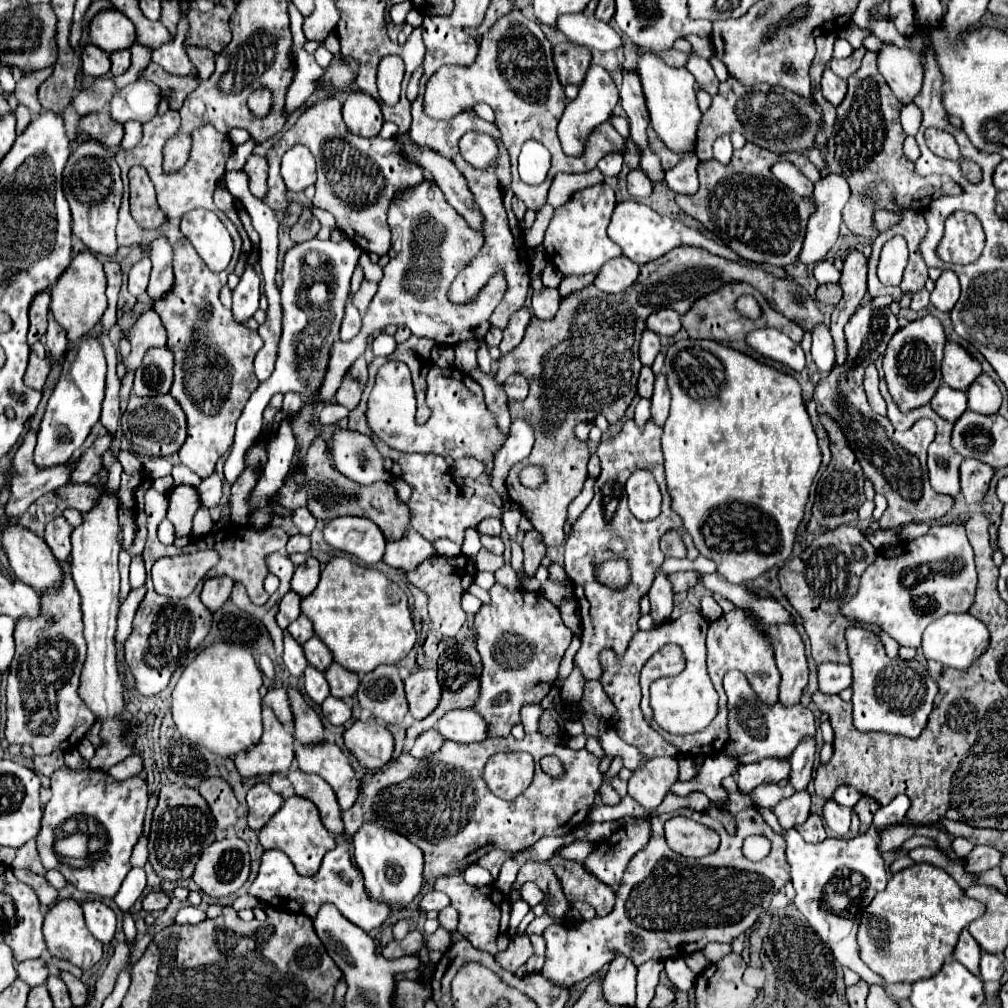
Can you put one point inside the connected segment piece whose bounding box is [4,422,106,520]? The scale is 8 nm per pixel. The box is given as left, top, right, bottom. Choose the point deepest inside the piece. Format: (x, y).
(29, 482)

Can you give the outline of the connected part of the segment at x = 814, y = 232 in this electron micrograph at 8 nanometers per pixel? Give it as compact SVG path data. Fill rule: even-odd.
M828 174L820 182L814 184L814 200L818 204L818 212L814 212L814 216L810 216L810 220L808 220L804 248L802 248L800 256L798 256L798 260L802 264L808 266L808 264L816 264L816 262L824 260L824 256L828 254L828 250L834 246L834 242L838 240L840 234L842 211L846 202L848 202L848 198L850 198L850 186L838 174Z

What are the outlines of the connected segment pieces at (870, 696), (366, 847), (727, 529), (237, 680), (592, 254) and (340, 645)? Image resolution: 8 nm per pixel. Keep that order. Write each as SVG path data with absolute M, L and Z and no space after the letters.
M850 626L846 630L846 642L854 670L854 726L860 732L886 732L908 738L920 736L938 694L938 686L928 676L926 666L916 660L906 662L900 658L888 658L880 638L860 626Z
M362 824L352 838L352 844L354 860L364 874L364 884L370 896L390 904L394 912L408 906L418 896L422 886L422 850L406 836L378 824Z
M692 338L678 340L676 344L670 346L670 350L666 352L664 372L668 376L668 388L672 392L672 408L670 408L670 416L664 424L664 434L662 434L666 486L668 486L668 494L672 498L670 506L682 518L682 522L684 522L682 526L692 536L694 546L700 550L700 554L714 560L718 566L718 572L722 576L726 576L726 580L730 580L732 584L746 584L750 580L756 580L766 570L770 570L774 566L782 566L790 558L794 540L796 540L796 530L804 518L804 506L808 502L810 486L812 486L812 480L814 480L814 476L820 468L820 462L822 462L818 438L816 438L816 432L810 424L802 394L800 394L800 384L792 376L778 372L766 364L760 364L760 362L752 360L750 356L746 356L738 350L732 350L730 346L718 344L714 340L692 340Z
M234 644L206 646L182 672L172 692L172 714L178 732L220 756L258 744L262 736L262 672L248 648Z
M596 184L584 190L578 190L566 204L556 208L554 218L544 236L544 250L550 262L564 274L564 276L582 276L582 274L596 274L604 262L620 254L620 246L614 244L606 228L610 224L612 210L616 206L614 190L608 184Z
M334 558L326 564L316 590L310 596L302 598L302 614L312 620L316 636L330 648L334 662L356 674L368 674L380 664L400 662L416 642L416 630L412 624L412 614L408 610L406 592L398 584L390 582L380 570L360 566L358 562L352 562L348 558Z

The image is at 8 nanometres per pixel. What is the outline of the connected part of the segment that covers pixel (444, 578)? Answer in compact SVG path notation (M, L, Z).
M432 556L428 560L424 560L414 572L408 572L408 580L410 584L418 586L420 590L424 590L430 598L428 604L428 612L430 612L430 620L434 624L434 628L444 634L444 636L456 636L458 630L462 628L466 614L460 608L460 598L466 592L466 588L472 584L476 574L476 568L472 564L470 558L464 556L456 556L456 558L446 558L446 556Z

